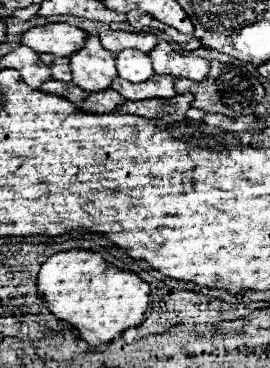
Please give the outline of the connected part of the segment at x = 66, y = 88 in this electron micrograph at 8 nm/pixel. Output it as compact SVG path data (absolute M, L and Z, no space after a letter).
M48 79L44 81L44 85L40 85L42 91L46 93L54 93L60 97L66 97L72 103L80 103L80 99L84 99L88 93L84 93L84 89L80 89L74 81L56 81L56 79Z

